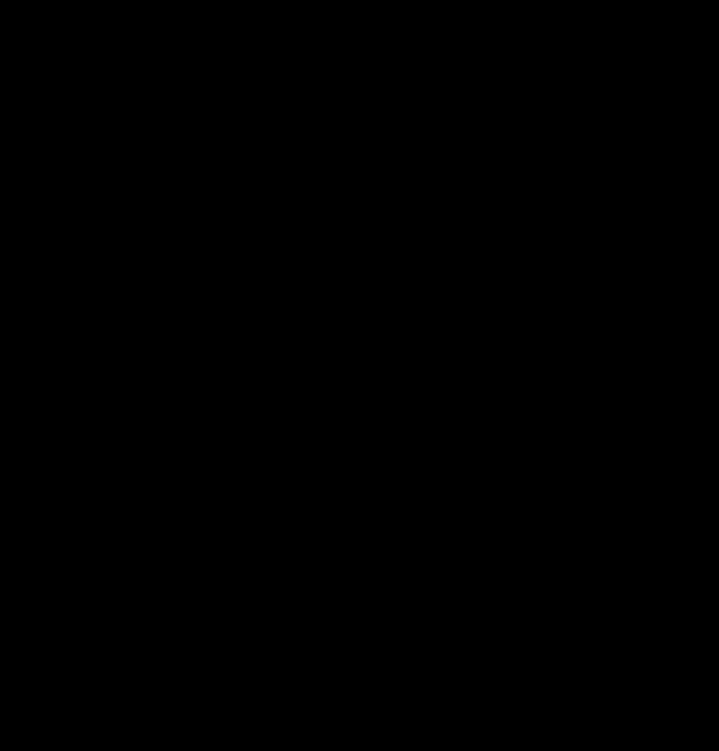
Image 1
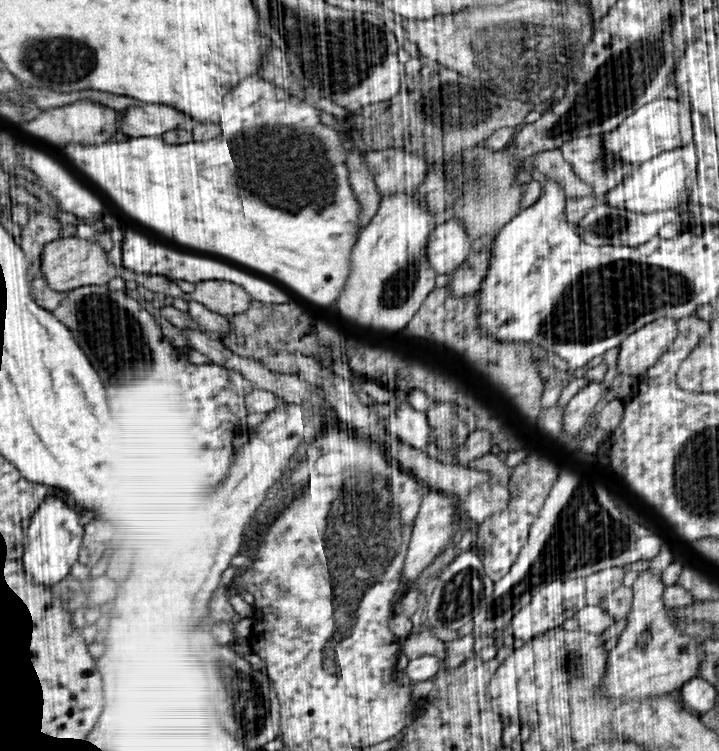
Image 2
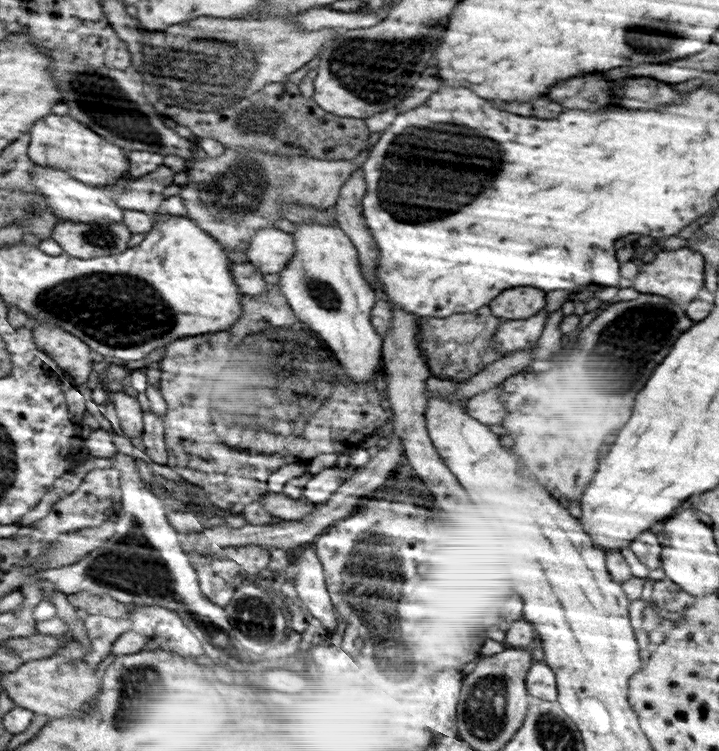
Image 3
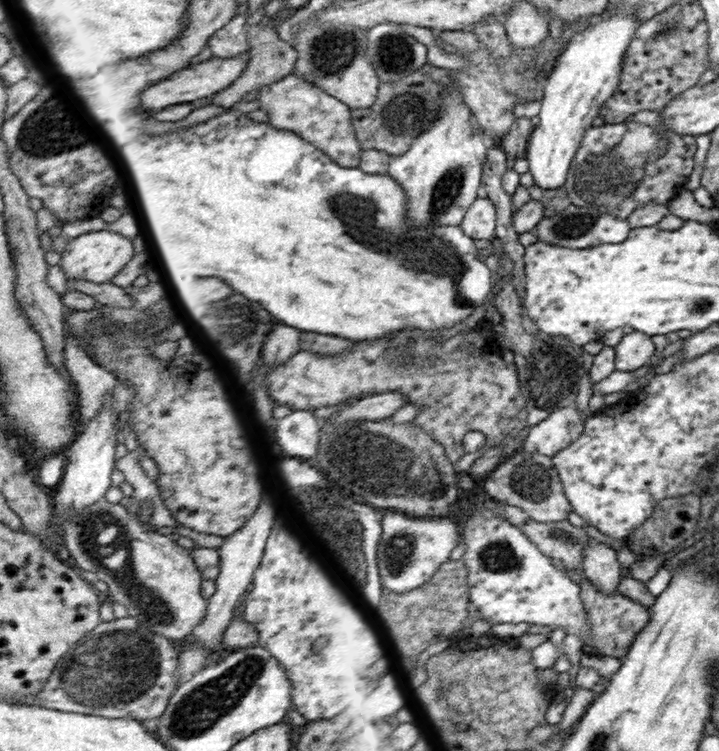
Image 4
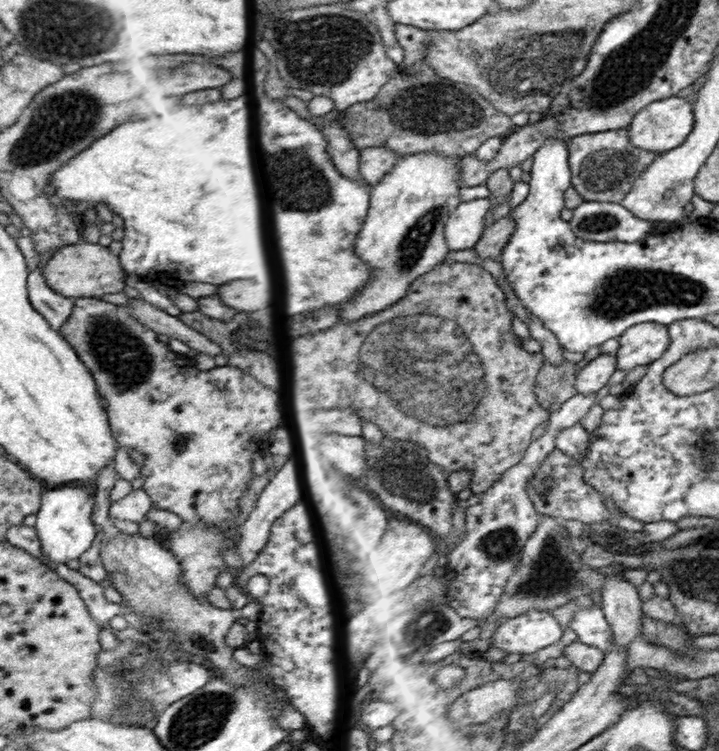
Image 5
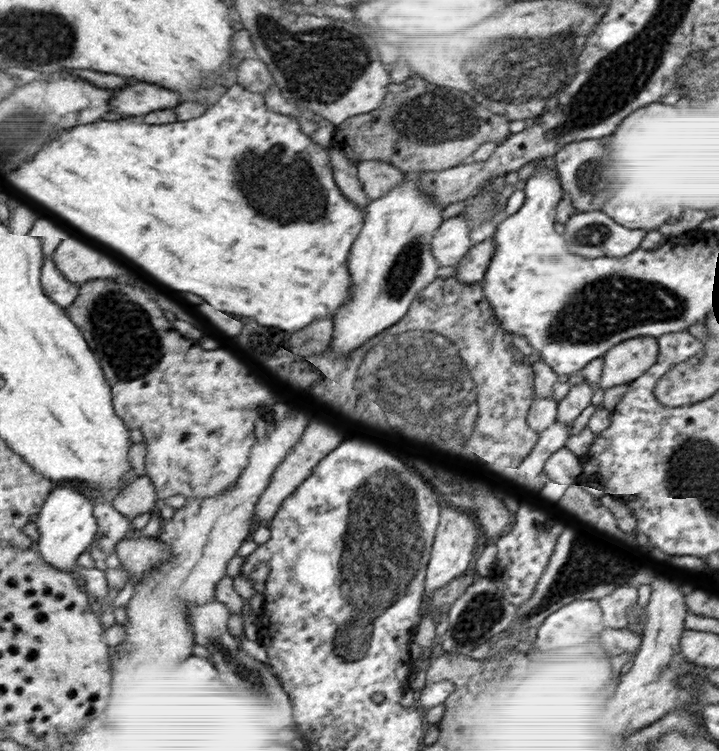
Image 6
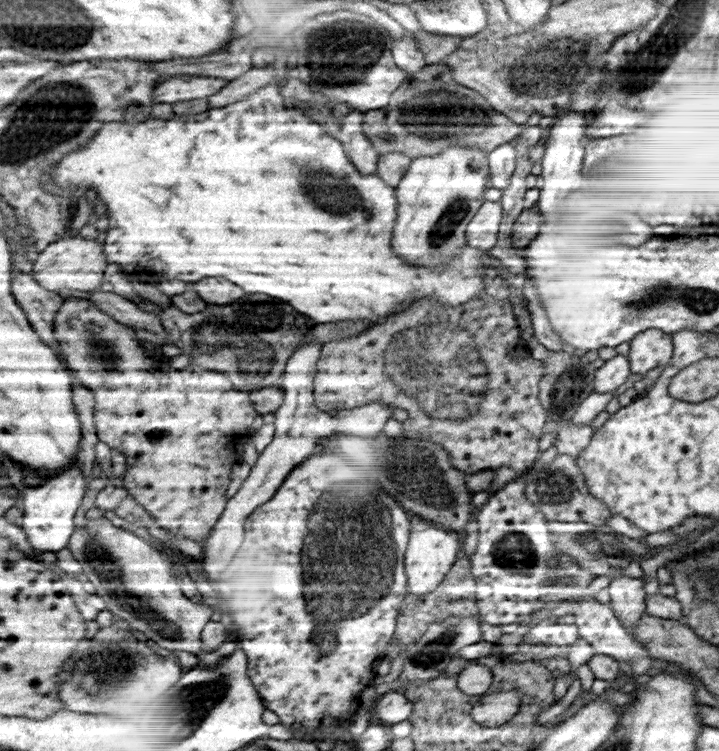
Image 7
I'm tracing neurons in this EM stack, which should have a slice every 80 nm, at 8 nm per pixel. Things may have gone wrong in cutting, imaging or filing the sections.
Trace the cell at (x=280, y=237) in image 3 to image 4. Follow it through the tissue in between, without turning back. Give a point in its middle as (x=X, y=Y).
(x=480, y=221)

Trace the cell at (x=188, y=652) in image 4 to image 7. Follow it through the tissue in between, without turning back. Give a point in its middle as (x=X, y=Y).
(x=298, y=423)

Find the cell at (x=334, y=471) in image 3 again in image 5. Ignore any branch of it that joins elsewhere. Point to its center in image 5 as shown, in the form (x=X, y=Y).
(x=348, y=453)

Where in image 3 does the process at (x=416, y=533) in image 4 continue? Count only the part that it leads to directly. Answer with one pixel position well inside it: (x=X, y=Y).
(x=309, y=579)

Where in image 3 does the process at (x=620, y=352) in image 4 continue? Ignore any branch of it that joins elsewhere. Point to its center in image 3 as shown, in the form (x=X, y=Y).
(x=72, y=355)

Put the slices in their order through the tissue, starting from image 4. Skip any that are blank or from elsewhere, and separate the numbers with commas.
4, 7, 5, 6, 2, 3

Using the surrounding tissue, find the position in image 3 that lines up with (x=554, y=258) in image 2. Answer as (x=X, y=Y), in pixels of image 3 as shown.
(x=159, y=263)

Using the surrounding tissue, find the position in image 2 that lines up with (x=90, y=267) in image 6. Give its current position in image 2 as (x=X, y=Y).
(x=79, y=276)

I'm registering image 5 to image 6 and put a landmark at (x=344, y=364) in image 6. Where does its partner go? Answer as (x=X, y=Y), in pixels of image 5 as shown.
(x=348, y=343)

